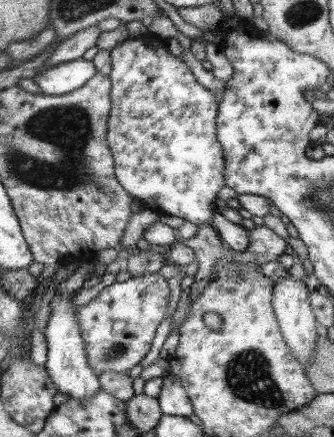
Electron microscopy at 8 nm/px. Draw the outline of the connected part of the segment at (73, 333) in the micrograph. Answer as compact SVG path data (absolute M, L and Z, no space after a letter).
M55 288L49 302L52 315L46 325L46 361L45 371L58 393L66 395L68 399L90 399L96 391L101 389L98 379L92 374L84 352L84 343L76 320L76 310L71 310L72 296L62 297Z

